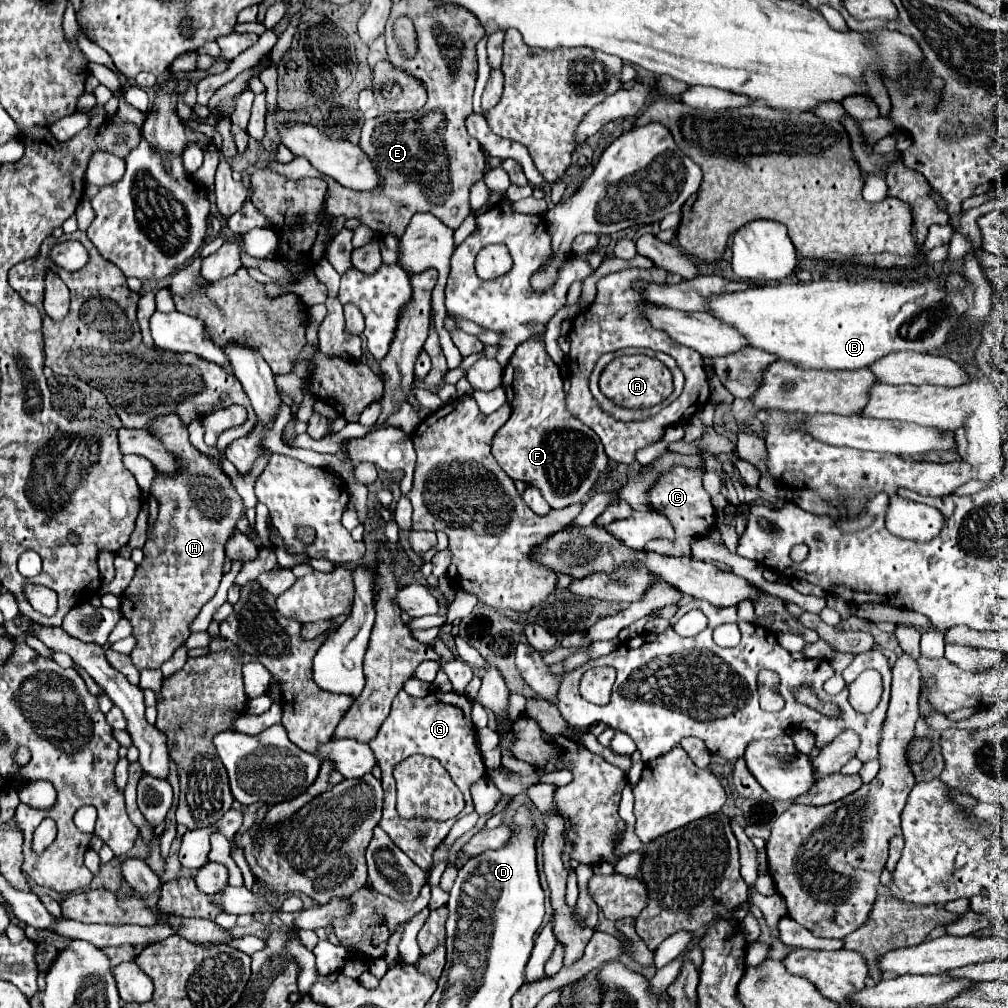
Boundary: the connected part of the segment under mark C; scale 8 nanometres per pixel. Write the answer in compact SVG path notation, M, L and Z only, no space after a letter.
M705 460L697 468L687 468L687 466L679 464L659 476L655 486L651 488L649 506L671 522L677 538L675 538L675 542L665 540L665 538L651 540L645 544L645 548L643 548L645 552L657 552L657 554L665 554L665 556L691 556L693 540L709 534L715 528L717 516L715 516L715 508L711 504L711 496L703 488L703 474L705 474Z

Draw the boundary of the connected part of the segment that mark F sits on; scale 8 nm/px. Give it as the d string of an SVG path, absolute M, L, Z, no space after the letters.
M533 338L515 350L503 370L501 386L513 406L513 414L493 438L491 450L497 462L509 478L537 486L553 510L581 502L601 470L607 468L609 458L599 436L567 410L559 368L547 356L541 338Z

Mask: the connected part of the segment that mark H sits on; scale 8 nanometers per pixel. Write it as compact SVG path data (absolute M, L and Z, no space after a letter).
M175 414L157 418L151 428L169 452L183 458L187 468L177 476L159 474L155 478L151 494L161 504L159 516L143 546L143 562L121 594L121 614L133 626L135 648L129 656L137 670L161 668L189 638L191 622L219 588L225 542L237 530L235 524L243 510L243 502L229 482L229 476L215 460L191 446L181 418Z

